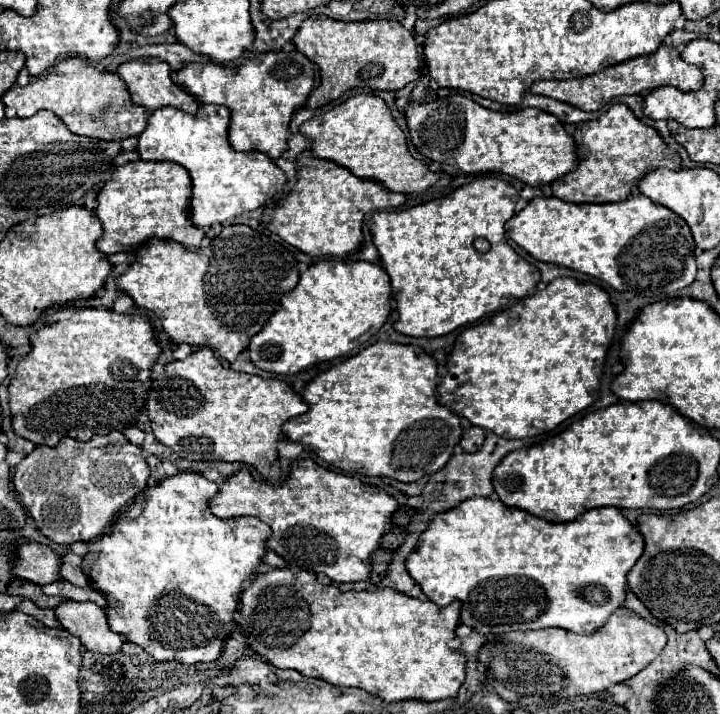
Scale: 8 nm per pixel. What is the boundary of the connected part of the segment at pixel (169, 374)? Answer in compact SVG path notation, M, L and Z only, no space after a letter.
M209 347L191 353L183 361L167 363L165 373L151 381L147 395L147 411L157 441L171 447L179 457L193 461L241 461L251 467L259 465L259 461L267 467L277 463L277 443L283 423L303 415L307 409L309 407L301 395L297 395L285 381L225 369Z

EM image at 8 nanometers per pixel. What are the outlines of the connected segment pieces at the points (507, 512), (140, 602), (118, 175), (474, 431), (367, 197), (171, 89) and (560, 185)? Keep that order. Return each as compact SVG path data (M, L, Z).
M473 497L437 515L429 523L407 559L407 571L435 605L445 607L453 599L459 599L463 603L461 623L477 633L497 635L507 631L561 627L573 633L591 635L625 603L629 587L627 573L641 557L643 547L645 541L637 527L615 507L591 509L569 523L549 523L517 507L505 507L497 499Z
M183 471L177 473L173 477L163 479L161 483L157 483L153 489L145 489L141 493L139 499L135 499L117 519L115 529L111 535L103 535L99 541L91 541L89 543L89 555L83 559L83 569L87 565L87 575L91 575L91 581L95 587L99 587L99 591L105 595L105 599L109 601L109 627L123 635L127 641L141 645L149 655L153 655L157 661L181 661L181 663L213 663L221 657L223 647L227 643L229 633L235 629L235 613L237 613L237 597L243 591L243 585L249 583L253 579L253 573L257 573L263 555L269 551L267 543L269 543L269 525L261 523L255 517L235 517L235 519L219 519L209 511L209 501L213 499L213 495L217 493L217 485L209 479L205 479L201 473L193 473L193 471Z
M139 159L117 167L97 197L95 215L101 219L105 231L97 249L105 255L119 251L127 253L129 249L143 247L143 243L151 239L177 241L189 249L201 247L205 233L189 219L189 195L189 173L181 165Z
M471 427L469 431L463 433L463 437L461 437L461 447L471 453L471 451L477 451L483 441L485 441L485 429Z
M305 149L297 157L297 183L291 193L273 211L267 207L263 211L261 223L265 229L277 233L289 245L309 253L311 257L345 257L357 251L363 243L361 223L369 211L399 207L403 197L399 193L387 191L381 183L355 177L349 169L325 161Z
M135 59L135 61L127 61L127 63L119 65L117 73L125 81L125 85L127 85L129 93L131 93L131 101L135 105L143 105L149 111L155 111L155 109L161 109L161 107L167 107L169 105L169 107L181 109L181 111L185 111L189 115L197 113L197 109L199 109L195 97L189 95L187 91L183 91L181 87L177 87L171 81L169 65L167 63L161 63L161 59Z
M623 103L613 105L599 119L577 123L573 131L573 139L577 143L579 165L575 171L551 183L553 195L563 201L571 201L571 203L623 201L637 191L639 181L651 169L659 169L659 167L681 169L681 157L677 153L669 157L661 155L659 133L653 127L641 123L633 115L633 111Z

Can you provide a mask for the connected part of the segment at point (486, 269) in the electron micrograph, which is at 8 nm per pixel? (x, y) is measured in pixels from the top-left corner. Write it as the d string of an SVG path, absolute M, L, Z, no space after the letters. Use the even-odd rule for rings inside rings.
M497 177L477 179L455 189L451 195L405 209L405 211L377 211L369 219L373 243L381 255L383 269L391 277L393 295L397 301L399 321L395 329L409 337L441 337L457 327L473 323L487 313L511 303L513 299L527 297L539 283L541 273L535 265L525 261L505 237L505 223L513 217L511 189ZM485 237L491 243L491 251L477 253L473 241Z

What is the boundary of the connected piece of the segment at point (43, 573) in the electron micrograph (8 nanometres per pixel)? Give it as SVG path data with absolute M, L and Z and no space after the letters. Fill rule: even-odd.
M23 543L17 553L17 565L13 575L33 581L37 585L55 583L61 577L61 555L57 555L49 545Z

